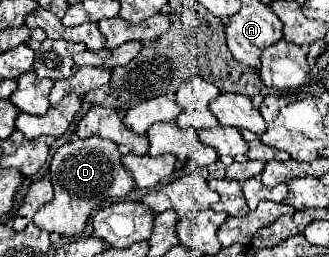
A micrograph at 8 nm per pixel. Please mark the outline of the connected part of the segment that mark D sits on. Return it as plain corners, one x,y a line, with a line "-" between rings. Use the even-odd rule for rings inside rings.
98,136
60,146
50,162
50,178
54,200
34,214
34,224
46,232
58,232
62,236
82,234
92,210
124,198
134,188
132,174
120,164
118,146

